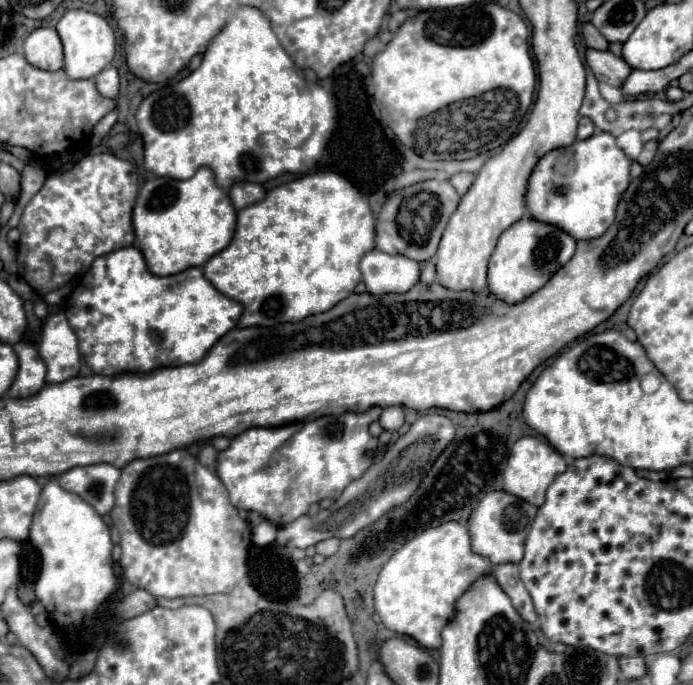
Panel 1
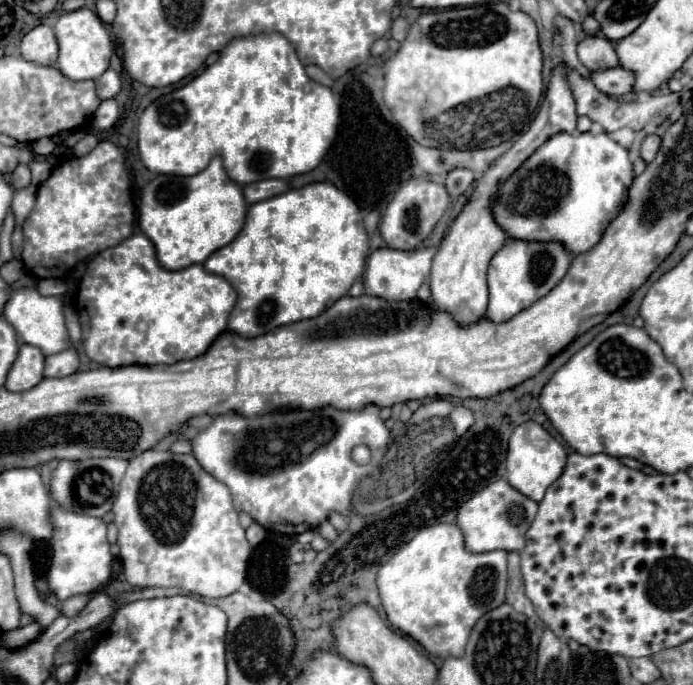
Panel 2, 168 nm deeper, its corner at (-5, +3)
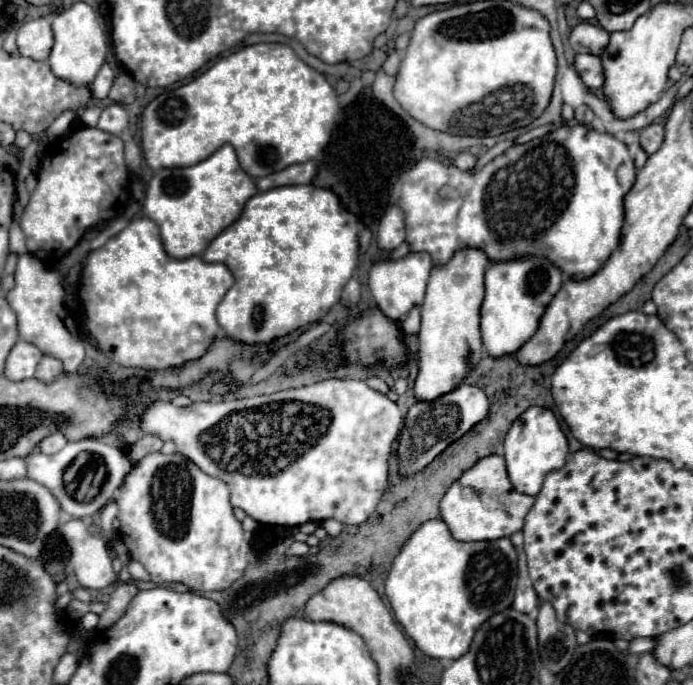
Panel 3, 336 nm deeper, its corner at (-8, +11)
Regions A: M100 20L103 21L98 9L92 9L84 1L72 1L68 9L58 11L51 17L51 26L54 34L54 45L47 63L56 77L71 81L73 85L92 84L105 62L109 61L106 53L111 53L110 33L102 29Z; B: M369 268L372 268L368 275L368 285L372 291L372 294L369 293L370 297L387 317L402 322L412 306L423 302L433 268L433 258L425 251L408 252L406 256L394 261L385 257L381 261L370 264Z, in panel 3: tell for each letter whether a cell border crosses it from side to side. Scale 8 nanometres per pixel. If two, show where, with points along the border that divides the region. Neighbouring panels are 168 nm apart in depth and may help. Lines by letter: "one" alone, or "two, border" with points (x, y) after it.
A: one
B: one

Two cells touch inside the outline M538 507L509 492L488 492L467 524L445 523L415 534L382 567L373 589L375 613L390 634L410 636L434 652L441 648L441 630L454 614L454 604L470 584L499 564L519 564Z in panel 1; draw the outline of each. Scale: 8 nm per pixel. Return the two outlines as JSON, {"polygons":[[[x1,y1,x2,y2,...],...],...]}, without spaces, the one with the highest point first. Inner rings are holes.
{"polygons":[[[497,490,488,492,468,519,468,531,472,550,486,558,492,567,499,564,519,564,525,554,525,541,538,507,522,500,509,492]],[[445,523,438,527,426,528,415,534,412,540,404,543,394,552,388,563,382,567,373,589,375,613,382,628,392,630,390,634,410,636,420,646,434,652,441,648,441,630,454,614,454,604,470,584,483,574,493,573,492,564,472,550,467,524]]]}

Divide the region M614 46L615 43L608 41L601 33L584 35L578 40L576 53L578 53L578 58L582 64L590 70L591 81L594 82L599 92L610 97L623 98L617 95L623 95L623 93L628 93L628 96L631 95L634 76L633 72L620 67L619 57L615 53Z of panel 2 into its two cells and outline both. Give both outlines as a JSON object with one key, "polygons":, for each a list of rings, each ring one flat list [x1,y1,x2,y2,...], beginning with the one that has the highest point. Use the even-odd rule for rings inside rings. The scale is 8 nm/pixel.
{"polygons":[[[601,33,584,35,578,40,576,53,590,71,604,71,620,67,614,46,615,43,608,41]],[[622,67,604,69,604,71,590,71,591,81,599,92,615,98,623,98,617,95,628,93,631,95,633,85,633,72,626,71]]]}

